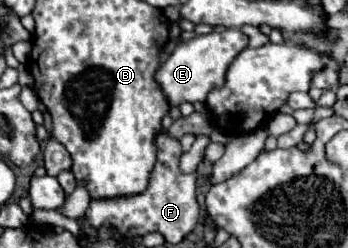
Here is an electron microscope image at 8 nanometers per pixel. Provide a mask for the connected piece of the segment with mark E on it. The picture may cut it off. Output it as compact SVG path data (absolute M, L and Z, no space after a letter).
M224 29L222 33L212 31L208 35L192 37L190 41L180 41L172 55L156 69L154 79L166 95L170 107L178 107L184 101L204 101L210 89L224 83L224 73L234 57L236 55L232 55L232 29Z

